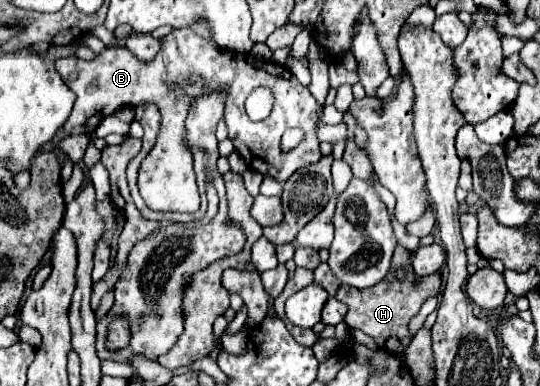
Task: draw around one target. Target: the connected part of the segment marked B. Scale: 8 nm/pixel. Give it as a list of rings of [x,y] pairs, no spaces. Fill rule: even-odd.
[[[174,29],[170,35],[162,37],[162,49],[156,59],[148,65],[136,61],[136,57],[126,47],[108,47],[92,61],[82,61],[78,57],[56,59],[56,71],[64,83],[76,93],[76,103],[72,117],[64,123],[64,135],[92,135],[100,121],[112,115],[120,107],[134,107],[140,103],[156,103],[160,107],[161,128],[154,149],[143,159],[138,171],[137,185],[152,211],[178,211],[196,213],[200,209],[200,197],[196,187],[194,157],[186,143],[186,121],[188,107],[194,97],[226,89],[226,125],[228,139],[234,143],[236,151],[242,155],[250,169],[270,175],[278,181],[286,181],[302,165],[320,159],[320,147],[316,139],[316,121],[320,119],[320,105],[300,81],[274,61],[258,61],[248,53],[234,53],[228,49],[218,49],[216,45],[204,41],[190,29]],[[256,87],[268,87],[274,93],[272,113],[264,121],[252,121],[246,115],[244,101]],[[300,127],[306,137],[304,143],[292,151],[282,151],[280,137],[286,129]]]

